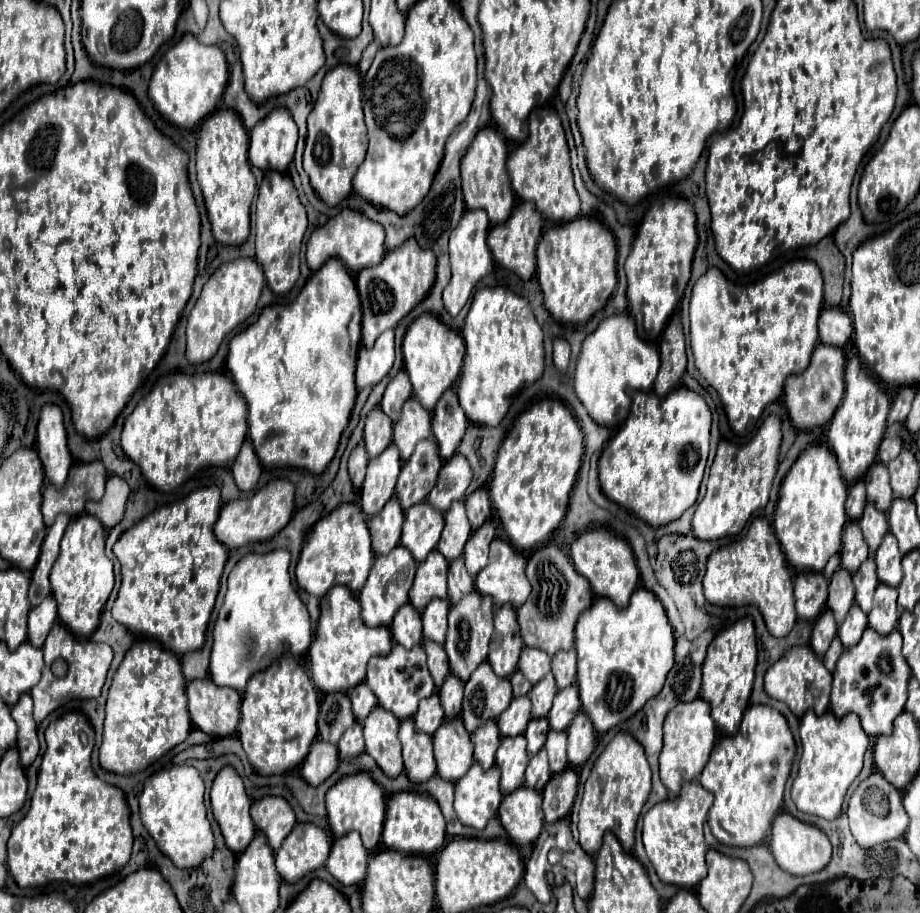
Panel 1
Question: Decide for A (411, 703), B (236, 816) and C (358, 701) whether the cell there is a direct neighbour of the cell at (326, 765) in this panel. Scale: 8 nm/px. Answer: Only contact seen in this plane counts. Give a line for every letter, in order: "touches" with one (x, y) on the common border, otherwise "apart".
A: apart
B: apart
C: apart

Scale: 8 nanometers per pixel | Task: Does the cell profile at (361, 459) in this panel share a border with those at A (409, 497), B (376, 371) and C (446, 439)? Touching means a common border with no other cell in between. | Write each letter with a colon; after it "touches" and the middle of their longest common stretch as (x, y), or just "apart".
A: apart
B: apart
C: apart

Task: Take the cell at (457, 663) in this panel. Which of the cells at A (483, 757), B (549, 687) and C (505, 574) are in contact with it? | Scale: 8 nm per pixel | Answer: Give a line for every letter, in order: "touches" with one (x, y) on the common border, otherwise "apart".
A: apart
B: apart
C: touches (488, 596)

